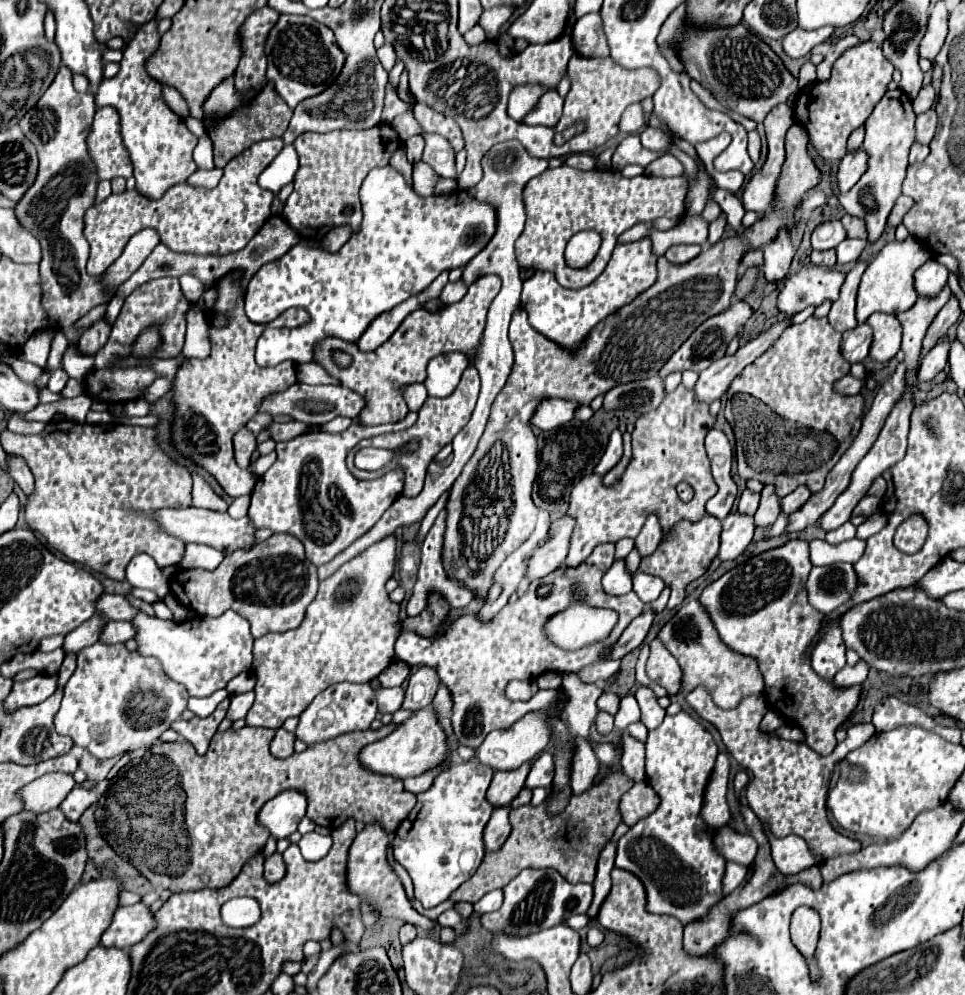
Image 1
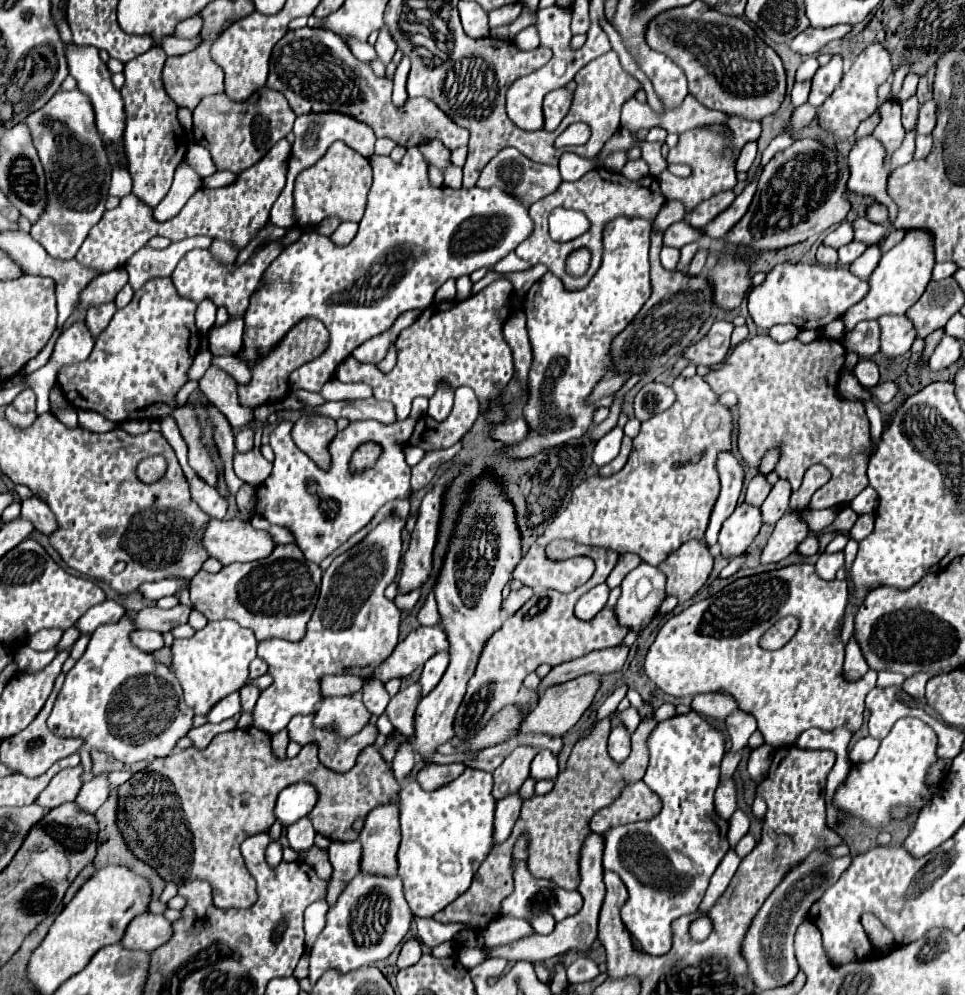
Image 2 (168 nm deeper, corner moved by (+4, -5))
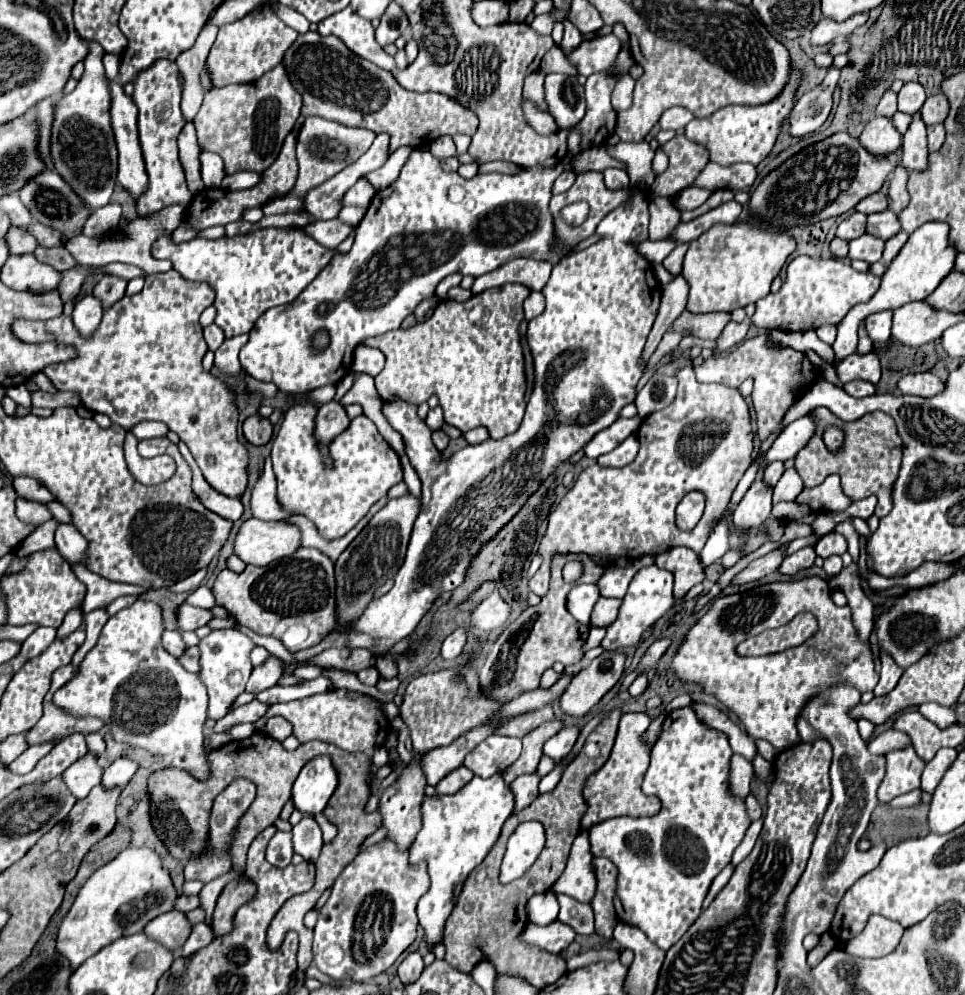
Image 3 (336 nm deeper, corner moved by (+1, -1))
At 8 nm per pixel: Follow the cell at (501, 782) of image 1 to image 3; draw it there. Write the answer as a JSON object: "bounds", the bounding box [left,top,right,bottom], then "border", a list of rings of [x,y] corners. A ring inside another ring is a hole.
{"bounds":[504,718,562,784],"border":[[[554,718],[554,720],[550,720],[550,722],[544,722],[544,724],[540,724],[536,730],[532,730],[530,734],[526,734],[524,738],[522,738],[522,742],[524,742],[524,750],[522,750],[522,754],[520,754],[520,758],[508,768],[508,770],[504,770],[504,780],[506,780],[506,784],[510,784],[510,782],[514,782],[514,778],[518,778],[520,774],[528,774],[528,772],[534,772],[536,770],[536,766],[538,766],[538,762],[540,762],[540,756],[542,756],[542,746],[544,746],[544,742],[548,740],[548,738],[552,738],[554,734],[558,734],[560,730],[562,730],[562,720],[558,720],[558,718]]]}

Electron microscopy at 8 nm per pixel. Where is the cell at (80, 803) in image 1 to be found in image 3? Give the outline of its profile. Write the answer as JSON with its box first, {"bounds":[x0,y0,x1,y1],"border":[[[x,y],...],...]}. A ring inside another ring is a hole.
{"bounds":[102,756,138,788],"border":[[[122,756],[118,760],[114,760],[106,770],[104,770],[104,778],[102,778],[102,786],[110,788],[110,786],[126,786],[130,782],[130,778],[136,774],[138,770],[138,762]]]}

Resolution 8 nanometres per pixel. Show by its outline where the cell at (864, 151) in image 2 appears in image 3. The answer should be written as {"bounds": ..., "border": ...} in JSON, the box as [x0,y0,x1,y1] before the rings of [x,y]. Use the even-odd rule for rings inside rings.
{"bounds":[860,116,902,154],"border":[[[876,116],[866,124],[860,142],[872,154],[890,154],[902,146],[902,134],[894,128],[890,118]]]}

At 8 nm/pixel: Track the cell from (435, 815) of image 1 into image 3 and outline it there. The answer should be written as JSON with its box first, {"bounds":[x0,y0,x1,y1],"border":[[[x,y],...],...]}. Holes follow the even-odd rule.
{"bounds":[410,774,514,952],"border":[[[494,774],[486,780],[474,776],[472,782],[460,790],[460,794],[438,796],[438,798],[426,796],[426,802],[422,804],[422,830],[418,832],[414,844],[410,846],[410,862],[412,864],[416,864],[420,860],[428,862],[428,874],[430,874],[432,884],[430,884],[430,890],[418,902],[418,920],[426,932],[426,944],[428,944],[430,952],[444,938],[444,924],[452,912],[452,890],[454,890],[454,886],[458,882],[464,882],[464,878],[486,858],[486,854],[490,852],[490,848],[498,840],[498,834],[500,834],[504,820],[512,812],[514,812],[514,794],[512,794],[510,786],[504,782],[502,774]]]}

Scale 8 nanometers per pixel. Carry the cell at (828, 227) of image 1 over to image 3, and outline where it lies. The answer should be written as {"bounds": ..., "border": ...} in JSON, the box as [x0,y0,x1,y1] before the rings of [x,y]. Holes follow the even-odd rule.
{"bounds":[836,212,866,240],"border":[[[854,212],[840,222],[836,236],[844,238],[844,240],[854,240],[854,238],[862,236],[864,232],[866,232],[866,214]]]}

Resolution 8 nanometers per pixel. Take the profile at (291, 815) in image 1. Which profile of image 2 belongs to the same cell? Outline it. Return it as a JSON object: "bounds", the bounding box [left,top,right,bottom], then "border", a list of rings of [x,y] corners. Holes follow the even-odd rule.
{"bounds":[275,784,317,828],"border":[[[291,784],[279,796],[275,804],[275,818],[285,828],[307,816],[317,802],[317,792],[311,784]]]}

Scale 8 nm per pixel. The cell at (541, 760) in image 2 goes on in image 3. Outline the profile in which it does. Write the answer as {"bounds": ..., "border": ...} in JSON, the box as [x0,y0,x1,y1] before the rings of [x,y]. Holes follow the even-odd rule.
{"bounds":[544,726,582,762],"border":[[[564,726],[556,736],[552,736],[544,744],[544,754],[550,756],[550,758],[554,758],[556,762],[560,762],[564,756],[570,754],[570,750],[576,744],[580,732],[582,732],[580,726]]]}

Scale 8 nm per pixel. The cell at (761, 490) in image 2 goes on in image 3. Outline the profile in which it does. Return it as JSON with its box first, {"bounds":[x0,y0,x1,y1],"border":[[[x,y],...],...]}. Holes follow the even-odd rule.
{"bounds":[764,462,784,486],"border":[[[772,462],[770,466],[766,466],[764,470],[764,480],[770,484],[770,486],[776,486],[776,482],[780,480],[782,472],[784,472],[784,462]]]}

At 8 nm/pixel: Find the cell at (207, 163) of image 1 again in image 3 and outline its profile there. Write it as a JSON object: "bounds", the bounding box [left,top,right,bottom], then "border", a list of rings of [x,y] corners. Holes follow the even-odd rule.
{"bounds":[200,152,224,188],"border":[[[202,152],[200,156],[202,162],[202,180],[206,188],[220,188],[224,174],[224,162],[218,154],[214,152]]]}

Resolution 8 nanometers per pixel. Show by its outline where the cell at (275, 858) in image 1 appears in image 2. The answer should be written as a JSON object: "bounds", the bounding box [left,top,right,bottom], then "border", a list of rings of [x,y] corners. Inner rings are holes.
{"bounds":[267,842,281,868],"border":[[[271,842],[267,846],[267,864],[271,868],[275,868],[275,866],[279,866],[279,862],[281,862],[281,844],[279,842]]]}

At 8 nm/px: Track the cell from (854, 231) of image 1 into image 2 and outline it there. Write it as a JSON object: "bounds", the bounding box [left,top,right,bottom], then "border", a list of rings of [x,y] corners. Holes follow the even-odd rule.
{"bounds":[853,218,887,244],"border":[[[855,218],[853,220],[853,232],[855,232],[853,240],[863,242],[863,244],[881,242],[885,236],[885,230],[887,230],[887,226],[879,226],[867,218]]]}

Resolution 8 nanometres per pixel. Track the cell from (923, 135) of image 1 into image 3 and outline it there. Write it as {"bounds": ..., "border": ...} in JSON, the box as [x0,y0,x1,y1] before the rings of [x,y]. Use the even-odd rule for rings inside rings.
{"bounds":[920,92,948,126],"border":[[[938,92],[934,96],[928,96],[920,114],[922,114],[922,120],[924,120],[926,126],[944,122],[946,116],[948,116],[948,98],[942,92]]]}

